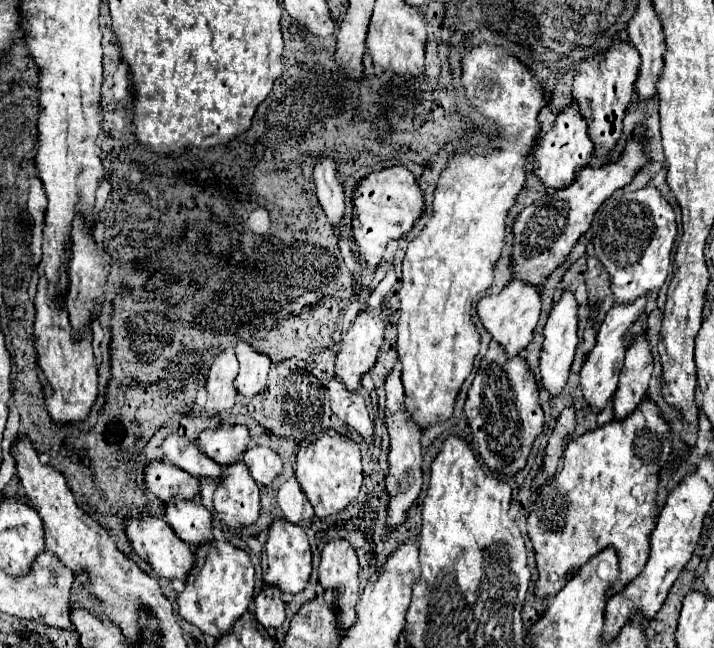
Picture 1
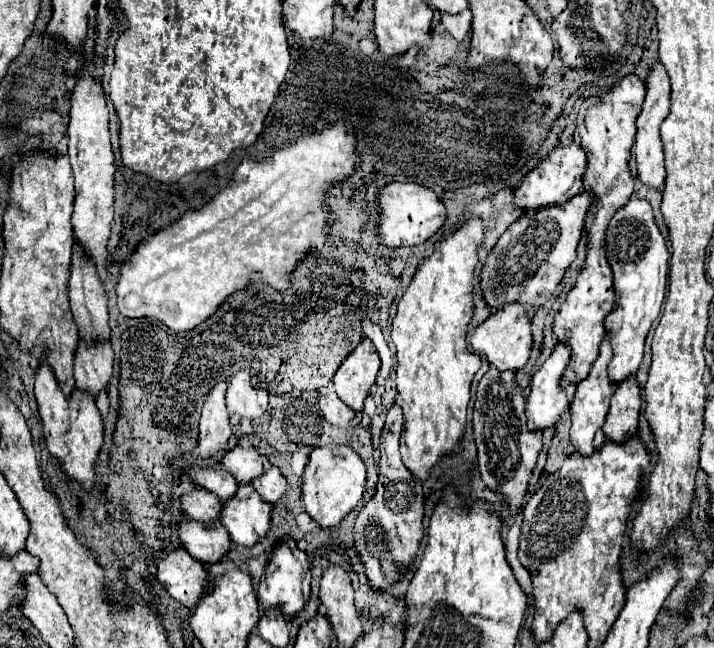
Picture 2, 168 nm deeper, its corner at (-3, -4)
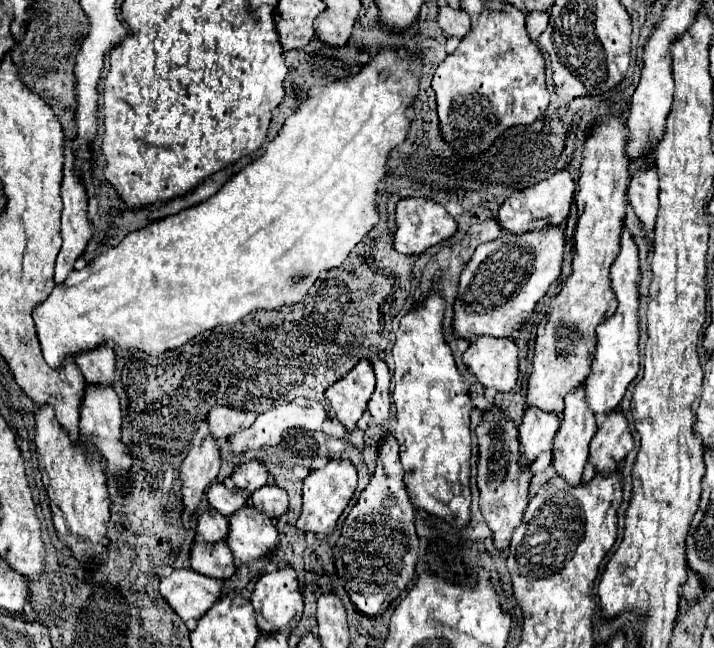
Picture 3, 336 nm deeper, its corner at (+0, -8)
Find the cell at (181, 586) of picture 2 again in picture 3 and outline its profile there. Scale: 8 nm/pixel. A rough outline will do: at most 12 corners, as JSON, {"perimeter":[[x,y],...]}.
{"perimeter":[[174,570],[160,594],[186,622],[204,616],[222,596],[220,582]]}

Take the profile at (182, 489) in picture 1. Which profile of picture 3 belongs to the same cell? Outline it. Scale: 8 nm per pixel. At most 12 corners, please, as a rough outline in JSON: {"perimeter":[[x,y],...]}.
{"perimeter":[[214,508],[198,518],[198,540],[216,544],[228,536],[228,518]]}

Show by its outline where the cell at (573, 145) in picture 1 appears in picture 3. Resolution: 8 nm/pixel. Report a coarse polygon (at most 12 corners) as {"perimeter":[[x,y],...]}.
{"perimeter":[[560,170],[514,192],[496,218],[510,234],[560,226],[574,196]]}

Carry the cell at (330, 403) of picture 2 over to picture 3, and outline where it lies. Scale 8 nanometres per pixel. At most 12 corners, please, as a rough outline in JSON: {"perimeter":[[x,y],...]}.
{"perimeter":[[296,398],[258,414],[230,438],[230,452],[278,446],[290,428],[318,430],[322,404]]}

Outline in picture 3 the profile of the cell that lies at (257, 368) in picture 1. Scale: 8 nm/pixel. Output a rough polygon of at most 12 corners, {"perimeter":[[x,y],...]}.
{"perimeter":[[228,406],[208,412],[210,434],[228,438],[246,430],[256,414],[236,412]]}

